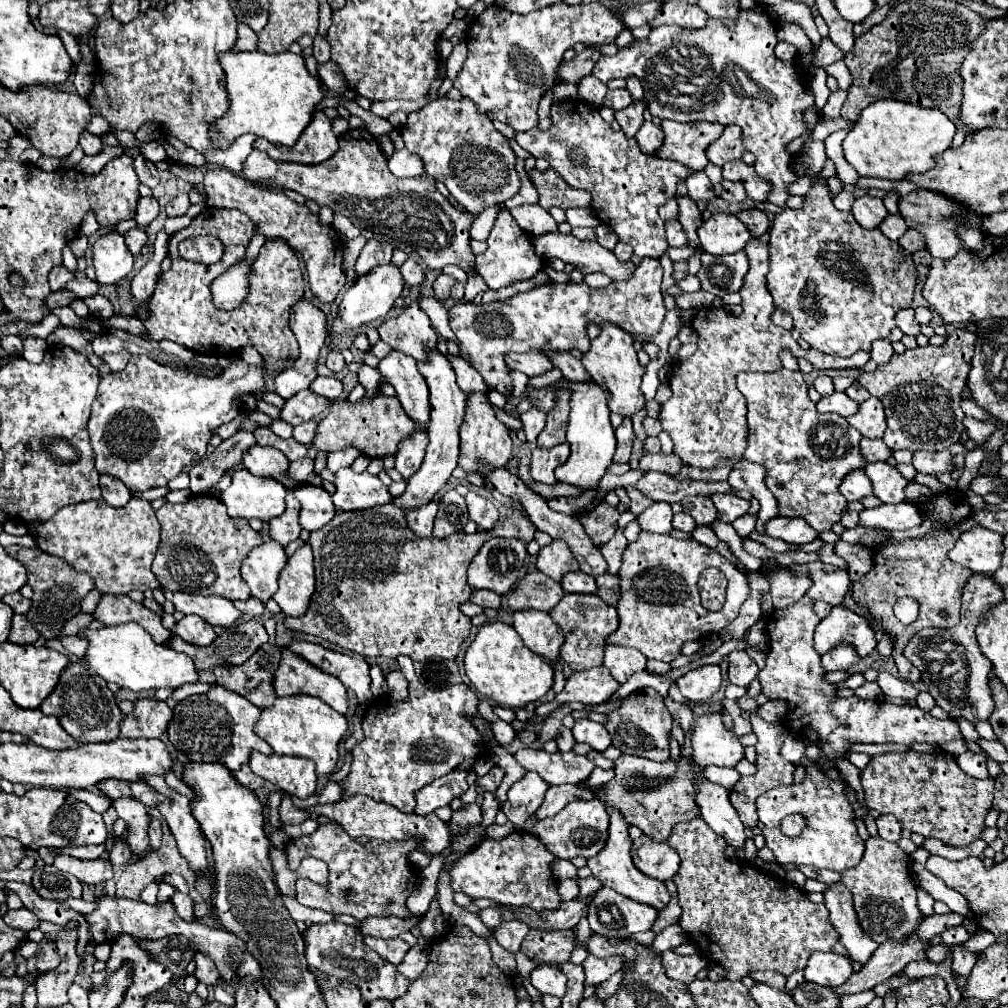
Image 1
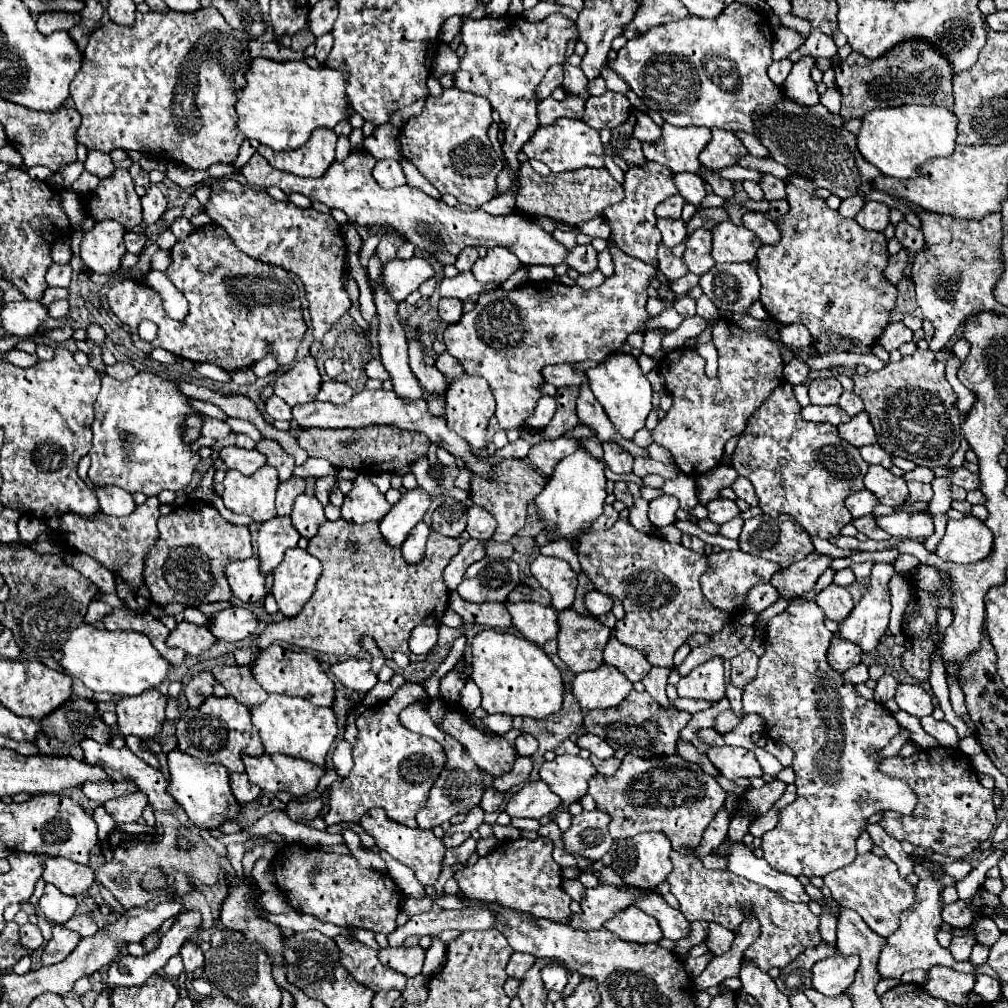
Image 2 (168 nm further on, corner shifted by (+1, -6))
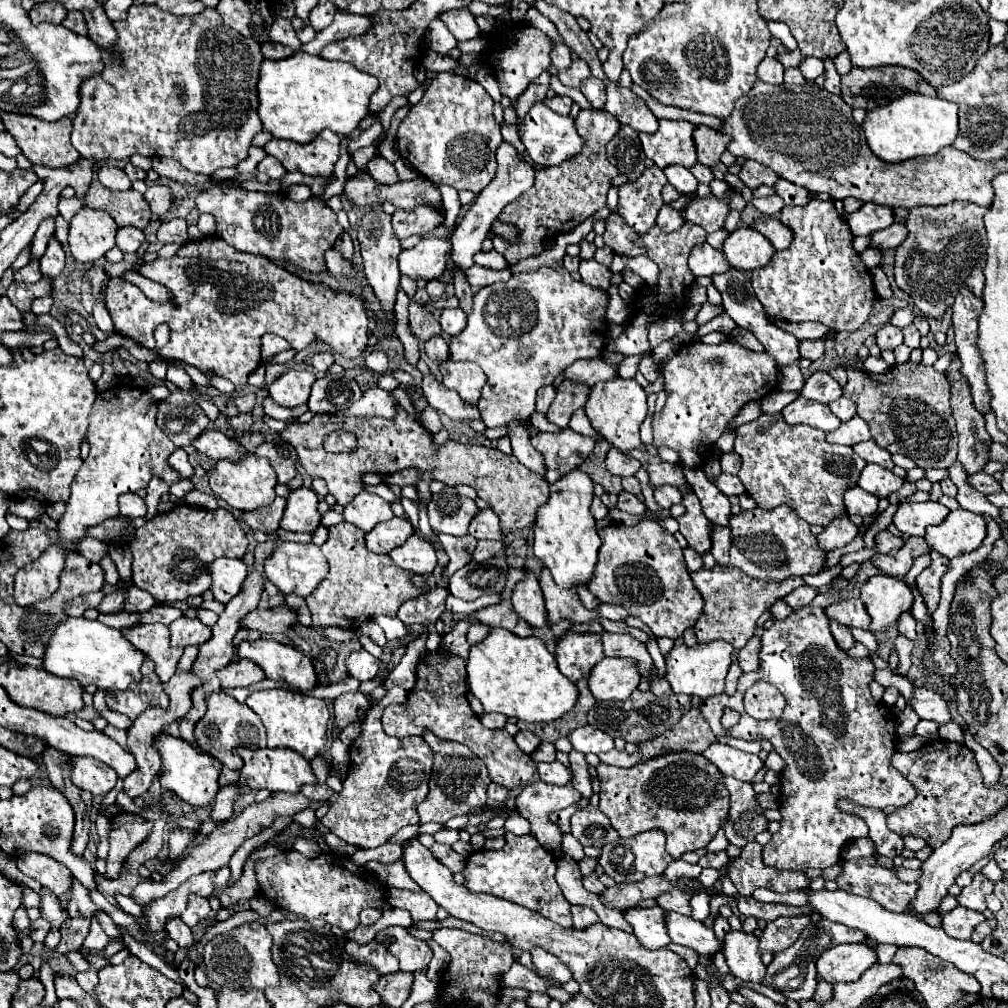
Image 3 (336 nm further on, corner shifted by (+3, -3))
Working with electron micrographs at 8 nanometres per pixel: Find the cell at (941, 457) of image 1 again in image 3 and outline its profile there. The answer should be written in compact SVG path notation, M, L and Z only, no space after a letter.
M986 472L974 474L974 478L968 478L968 482L970 482L972 488L980 490L982 494L994 494L994 492L1000 492L1000 490L1002 490L1002 488L1000 488L1000 482L996 482L994 476L990 476L990 474L986 474Z

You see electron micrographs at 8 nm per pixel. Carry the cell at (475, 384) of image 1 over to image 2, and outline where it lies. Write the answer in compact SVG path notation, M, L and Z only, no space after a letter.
M450 353L438 355L436 367L440 369L440 373L442 373L444 377L448 377L448 379L452 379L452 381L458 379L458 377L462 377L462 375L466 375L466 371L464 371L464 367L460 365L460 361L456 361L456 357L452 357Z

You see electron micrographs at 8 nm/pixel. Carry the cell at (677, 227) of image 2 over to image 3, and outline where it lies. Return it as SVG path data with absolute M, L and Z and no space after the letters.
M664 204L664 206L660 208L660 212L658 212L656 224L658 224L662 230L666 230L666 232L674 232L674 230L678 230L678 228L684 224L684 218L682 218L682 214L680 214L676 208Z

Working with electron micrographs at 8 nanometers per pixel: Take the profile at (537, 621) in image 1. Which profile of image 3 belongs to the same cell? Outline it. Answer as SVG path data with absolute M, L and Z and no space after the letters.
M524 566L524 570L526 570L526 576L524 576L524 580L520 580L514 586L510 602L520 618L524 618L530 626L540 628L544 624L548 624L546 608L542 606L542 590L540 590L536 574L526 566Z

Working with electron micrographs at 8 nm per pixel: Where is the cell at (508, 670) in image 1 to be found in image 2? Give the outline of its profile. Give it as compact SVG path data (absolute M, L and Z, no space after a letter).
M486 629L472 641L472 681L482 691L482 709L488 713L510 713L512 717L546 717L560 711L562 705L562 675L550 657L538 647L504 631Z

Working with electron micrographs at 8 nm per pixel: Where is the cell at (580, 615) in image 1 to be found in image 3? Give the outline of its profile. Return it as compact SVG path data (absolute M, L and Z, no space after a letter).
M566 634L556 648L556 658L560 672L578 682L582 676L588 676L592 668L604 658L600 636L598 634Z

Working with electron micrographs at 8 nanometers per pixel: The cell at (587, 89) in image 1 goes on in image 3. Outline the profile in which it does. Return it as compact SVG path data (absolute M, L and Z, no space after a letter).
M552 40L552 52L550 52L550 60L558 70L564 70L566 66L570 66L570 48L564 42L556 42Z

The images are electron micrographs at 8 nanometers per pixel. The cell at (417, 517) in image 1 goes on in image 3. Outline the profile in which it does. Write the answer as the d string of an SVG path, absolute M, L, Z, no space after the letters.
M412 534L402 546L388 552L396 566L414 572L414 574L430 574L436 568L436 552L422 536Z

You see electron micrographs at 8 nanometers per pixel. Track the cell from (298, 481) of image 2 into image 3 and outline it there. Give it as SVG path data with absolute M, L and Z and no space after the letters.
M276 496L276 500L266 506L266 508L258 508L258 510L244 510L242 512L242 522L246 522L252 530L262 530L262 532L274 532L278 530L280 518L284 514L284 506L286 500Z

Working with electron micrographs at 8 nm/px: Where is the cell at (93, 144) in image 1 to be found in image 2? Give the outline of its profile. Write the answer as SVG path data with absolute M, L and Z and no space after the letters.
M88 151L88 157L86 157L86 161L84 161L84 169L86 169L88 173L94 173L96 177L104 179L104 177L108 177L108 175L112 173L114 163L112 163L110 155L106 155L106 153Z

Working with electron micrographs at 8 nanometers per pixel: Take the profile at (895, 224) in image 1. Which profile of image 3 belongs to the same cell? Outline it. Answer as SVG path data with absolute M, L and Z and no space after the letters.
M868 248L868 250L864 250L860 256L862 256L862 262L864 262L864 264L868 266L868 270L870 270L870 268L874 268L874 266L880 264L882 252L876 250L876 248Z

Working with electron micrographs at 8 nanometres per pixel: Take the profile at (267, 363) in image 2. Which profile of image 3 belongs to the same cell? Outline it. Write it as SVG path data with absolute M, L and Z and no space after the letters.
M268 334L266 338L262 338L262 352L264 352L264 358L274 356L274 354L278 354L278 352L282 352L282 350L290 350L290 344L288 344L284 338L274 336L274 334Z

